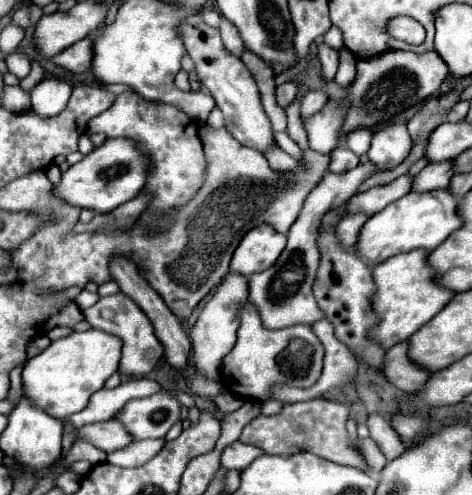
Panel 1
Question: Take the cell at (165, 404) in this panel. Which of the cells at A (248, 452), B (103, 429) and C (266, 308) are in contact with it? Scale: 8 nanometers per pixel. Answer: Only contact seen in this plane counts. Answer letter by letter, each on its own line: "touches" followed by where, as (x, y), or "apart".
A: apart
B: touches (126, 429)
C: apart

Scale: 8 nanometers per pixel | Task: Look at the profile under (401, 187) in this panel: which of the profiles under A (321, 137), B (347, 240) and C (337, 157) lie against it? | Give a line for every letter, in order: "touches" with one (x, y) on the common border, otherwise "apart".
A: apart
B: touches (359, 211)
C: apart

